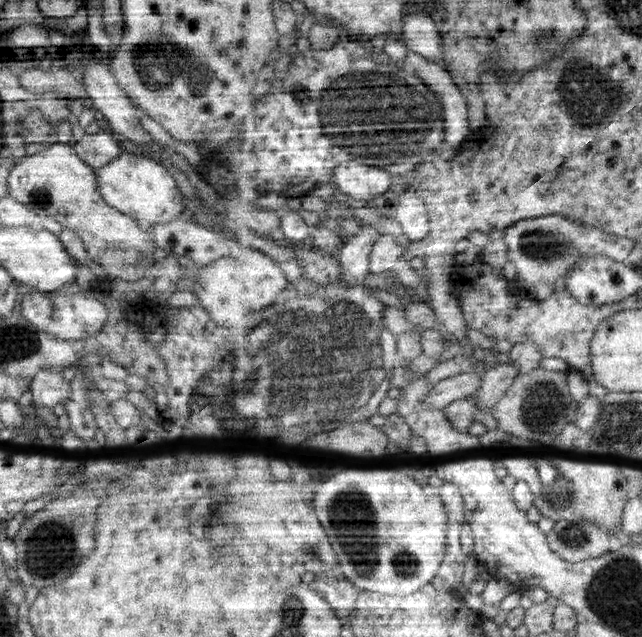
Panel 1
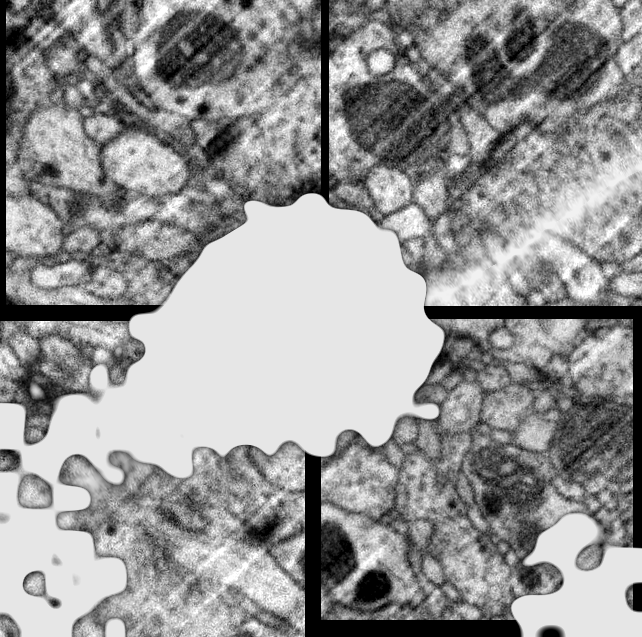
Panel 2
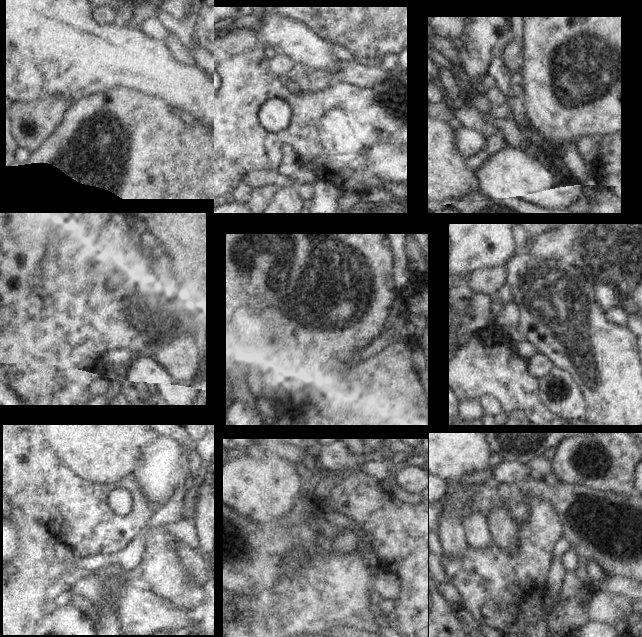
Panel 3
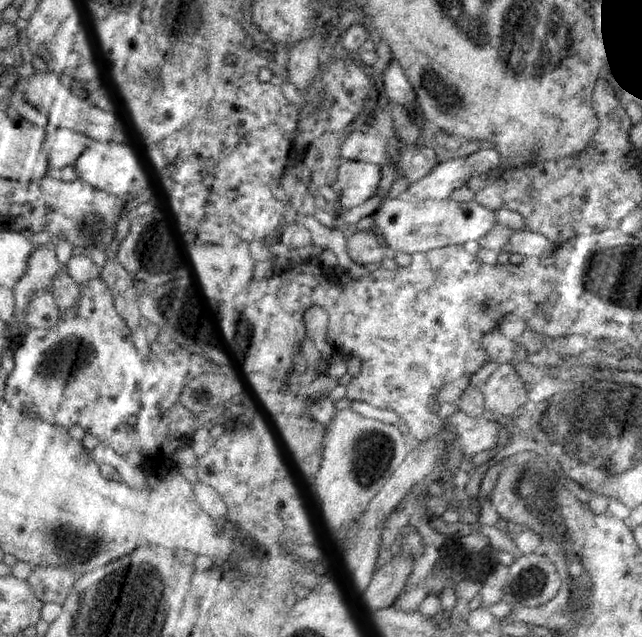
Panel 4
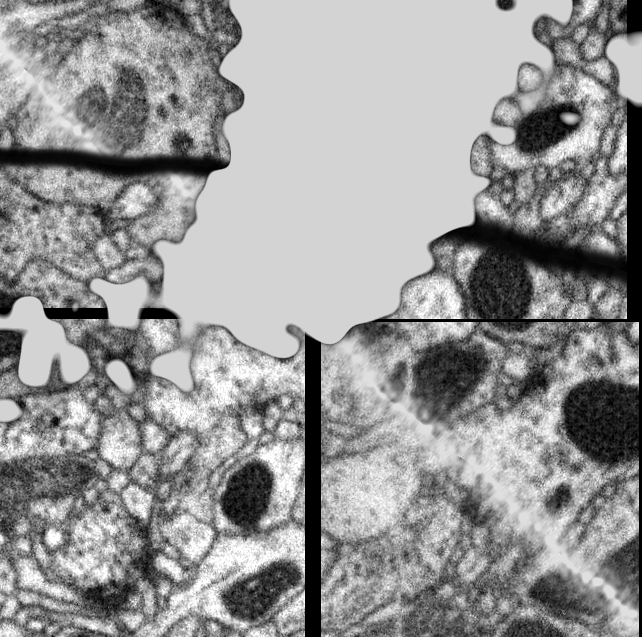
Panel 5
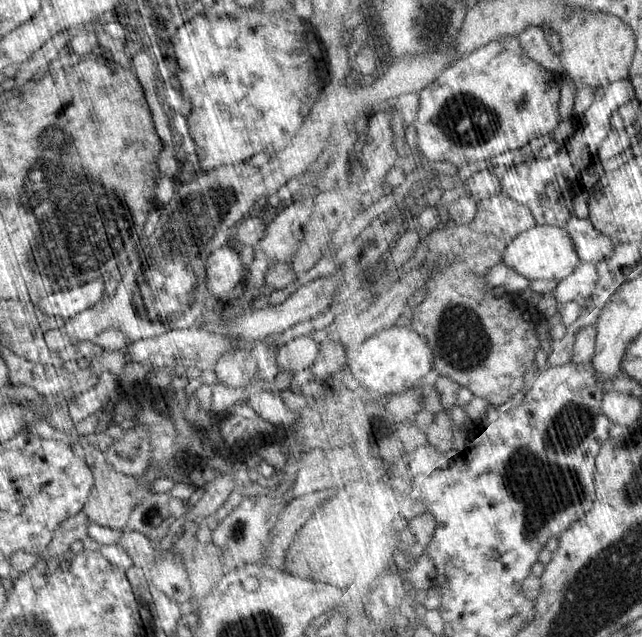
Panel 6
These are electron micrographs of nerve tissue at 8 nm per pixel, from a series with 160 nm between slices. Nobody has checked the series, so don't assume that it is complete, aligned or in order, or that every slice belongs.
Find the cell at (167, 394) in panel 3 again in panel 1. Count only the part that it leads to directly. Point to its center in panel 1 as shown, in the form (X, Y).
(362, 182)

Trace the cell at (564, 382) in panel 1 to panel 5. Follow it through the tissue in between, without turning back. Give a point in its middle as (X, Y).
(118, 442)

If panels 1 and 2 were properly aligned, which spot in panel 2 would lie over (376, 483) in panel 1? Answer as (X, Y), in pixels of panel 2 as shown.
(342, 514)

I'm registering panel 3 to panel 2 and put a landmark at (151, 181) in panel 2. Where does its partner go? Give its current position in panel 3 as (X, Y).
(567, 199)

